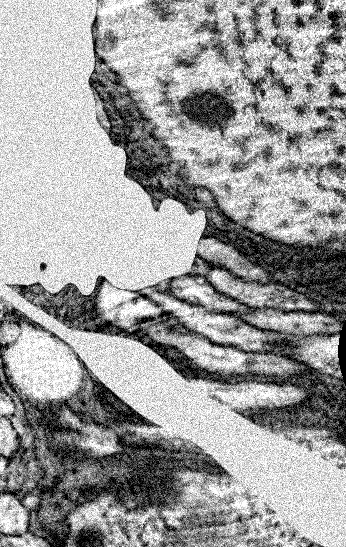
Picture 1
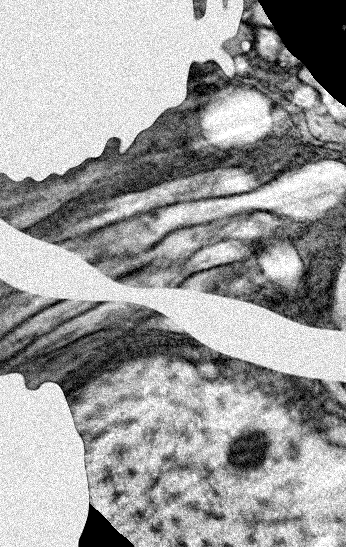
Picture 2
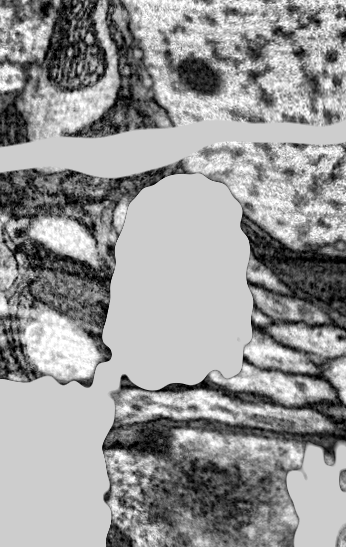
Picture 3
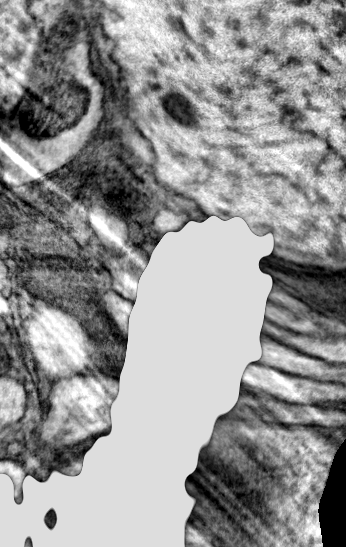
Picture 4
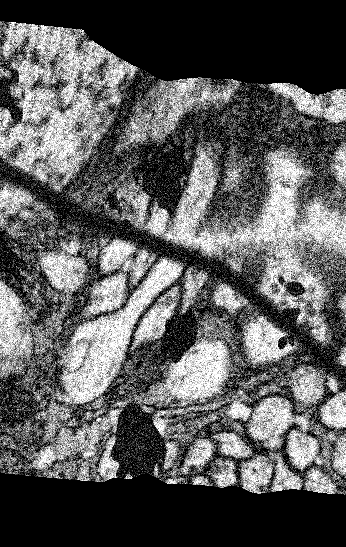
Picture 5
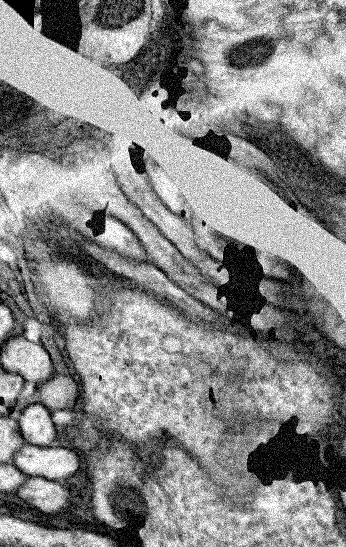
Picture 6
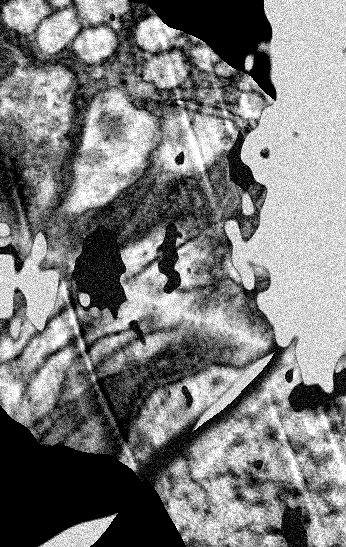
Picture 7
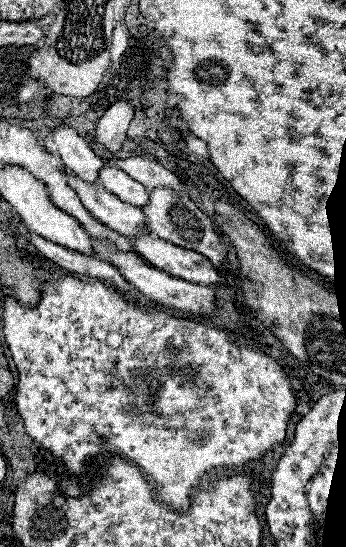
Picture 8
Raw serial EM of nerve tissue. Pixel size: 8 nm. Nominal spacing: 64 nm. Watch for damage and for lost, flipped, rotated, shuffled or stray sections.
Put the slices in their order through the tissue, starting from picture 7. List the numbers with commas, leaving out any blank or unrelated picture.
7, 4, 3, 1, 2, 5, 6, 8

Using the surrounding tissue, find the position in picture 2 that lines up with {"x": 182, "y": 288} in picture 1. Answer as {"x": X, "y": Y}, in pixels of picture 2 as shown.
{"x": 178, "y": 238}

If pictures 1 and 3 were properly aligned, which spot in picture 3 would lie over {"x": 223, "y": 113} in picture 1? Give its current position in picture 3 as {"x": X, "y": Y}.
{"x": 217, "y": 83}

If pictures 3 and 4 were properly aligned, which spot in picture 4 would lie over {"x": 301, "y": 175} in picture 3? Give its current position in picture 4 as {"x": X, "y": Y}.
{"x": 285, "y": 175}

